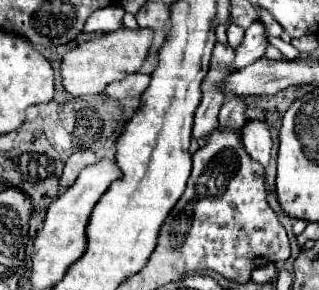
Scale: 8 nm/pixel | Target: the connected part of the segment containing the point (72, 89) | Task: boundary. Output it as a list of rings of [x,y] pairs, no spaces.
[[[119,28],[109,34],[101,34],[89,42],[79,44],[61,58],[61,80],[63,88],[71,96],[93,96],[101,94],[111,82],[123,80],[129,74],[135,74],[147,58],[147,52],[153,42],[153,30],[127,30]]]

